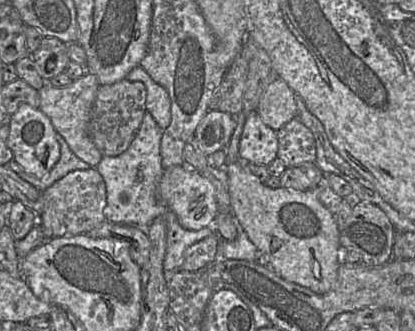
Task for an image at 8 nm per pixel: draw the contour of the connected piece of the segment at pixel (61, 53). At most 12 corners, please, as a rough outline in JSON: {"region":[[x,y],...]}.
{"region":[[43,37],[32,58],[44,81],[64,73],[66,44]]}

